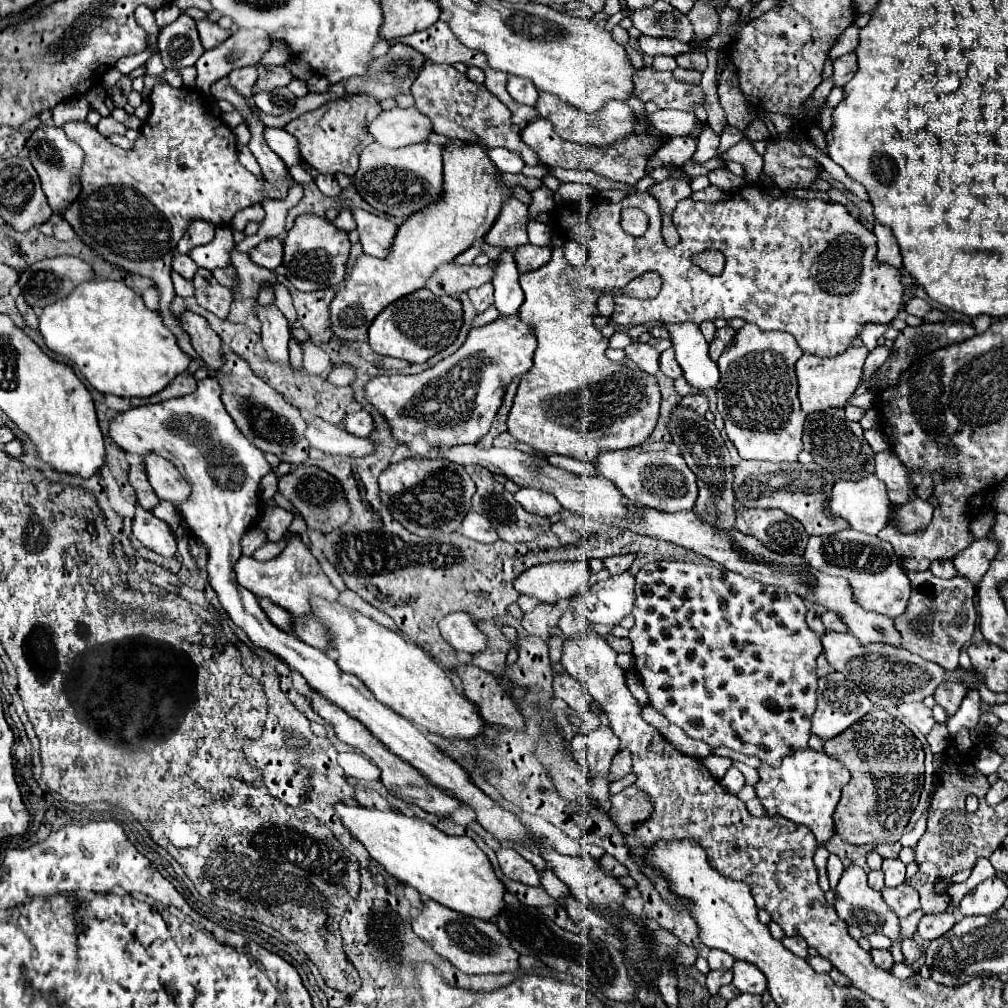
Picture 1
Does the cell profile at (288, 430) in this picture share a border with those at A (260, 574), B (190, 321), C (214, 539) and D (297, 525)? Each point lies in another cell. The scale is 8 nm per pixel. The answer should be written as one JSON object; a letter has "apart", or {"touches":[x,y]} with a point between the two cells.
{"A":"apart","B":{"touches":[221,363]},"C":{"touches":[232,418]},"D":"apart"}

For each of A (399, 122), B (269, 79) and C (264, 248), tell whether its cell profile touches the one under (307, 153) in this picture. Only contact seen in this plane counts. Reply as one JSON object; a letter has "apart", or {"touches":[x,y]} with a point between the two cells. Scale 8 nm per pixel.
{"A":{"touches":[369,131]},"B":"apart","C":"apart"}

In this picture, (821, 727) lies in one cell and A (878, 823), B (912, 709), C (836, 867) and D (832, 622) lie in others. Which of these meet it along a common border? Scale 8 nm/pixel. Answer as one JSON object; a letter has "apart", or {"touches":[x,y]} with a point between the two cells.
{"A":{"touches":[850,726]},"B":"apart","C":"apart","D":"apart"}

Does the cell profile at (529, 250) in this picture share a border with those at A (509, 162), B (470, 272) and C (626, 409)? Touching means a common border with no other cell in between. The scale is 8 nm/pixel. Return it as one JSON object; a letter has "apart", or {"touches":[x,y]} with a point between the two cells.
{"A":"apart","B":"apart","C":{"touches":[540,266]}}

